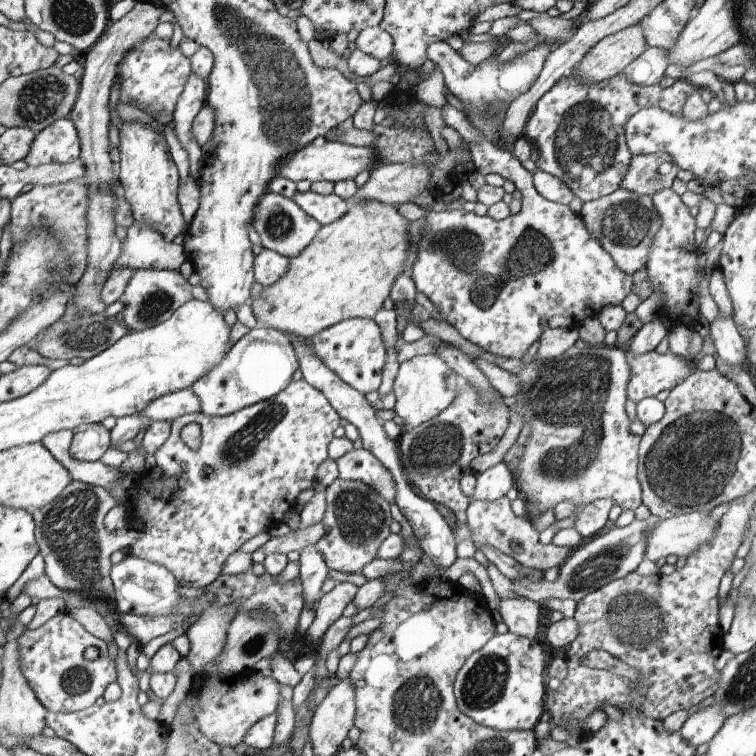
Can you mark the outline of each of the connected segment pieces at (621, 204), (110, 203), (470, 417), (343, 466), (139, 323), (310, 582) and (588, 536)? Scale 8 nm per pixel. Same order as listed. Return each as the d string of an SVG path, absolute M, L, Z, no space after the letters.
M620 188L608 196L586 202L579 216L585 222L586 228L601 241L606 252L609 252L616 261L618 268L630 275L646 266L654 236L662 228L662 218L654 208L653 197L634 194L628 192L626 188Z
M138 1L128 14L110 26L105 35L98 40L95 48L83 55L84 75L79 80L79 94L69 115L70 120L76 124L78 136L81 138L81 156L78 161L84 163L87 169L84 178L89 182L91 202L89 212L87 212L89 264L82 279L74 288L75 296L72 300L72 304L80 310L78 314L94 315L106 310L106 306L101 302L101 291L121 252L122 241L116 237L116 226L113 220L118 171L109 156L112 147L109 141L110 89L117 76L117 67L125 58L125 53L132 51L135 45L142 43L153 34L154 29L160 23L158 19L164 11L163 7Z
M459 379L455 400L445 411L426 424L428 430L424 430L424 426L418 425L416 430L406 428L401 435L401 440L398 442L399 454L403 474L405 478L408 478L407 482L410 482L410 485L413 485L424 499L442 504L448 510L453 511L459 523L467 523L466 510L471 501L462 493L461 479L466 473L471 473L471 463L476 456L491 452L498 445L509 427L509 408L510 404L502 399L496 399L494 404L480 404L479 391L470 382Z
M353 449L336 460L336 464L340 479L365 483L388 503L395 503L396 488L391 473L367 449Z
M141 269L136 271L118 300L122 304L124 325L130 331L144 331L161 325L182 304L193 299L191 285L179 271L171 269Z
M315 544L312 546L300 554L300 560L297 562L300 565L298 577L303 587L305 605L317 607L321 600L324 581L329 578L329 567Z
M596 500L594 503L589 503L576 516L575 530L582 536L583 542L592 540L611 525L609 523L609 513L613 506L614 502L612 500Z

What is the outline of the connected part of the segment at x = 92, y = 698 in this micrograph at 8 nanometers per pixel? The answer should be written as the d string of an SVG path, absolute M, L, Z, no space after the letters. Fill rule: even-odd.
M65 611L54 616L38 629L26 628L17 640L23 672L37 697L41 700L41 704L51 712L72 713L88 709L90 706L98 704L98 700L102 700L102 697L106 695L110 684L117 680L115 662L112 662L108 657L107 644L100 638L89 634L79 622L69 617ZM90 646L99 650L100 655L97 660L88 661L84 658L83 652Z

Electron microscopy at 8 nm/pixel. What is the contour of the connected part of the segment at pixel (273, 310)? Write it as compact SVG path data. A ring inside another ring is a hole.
M351 204L349 212L342 219L321 228L301 255L289 258L288 271L281 279L264 287L252 300L252 312L256 317L257 327L267 327L298 339L310 339L349 319L372 319L390 296L396 278L406 272L406 258L410 256L408 224L410 221L399 212L396 204Z

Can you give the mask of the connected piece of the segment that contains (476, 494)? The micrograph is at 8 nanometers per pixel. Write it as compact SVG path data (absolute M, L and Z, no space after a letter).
M504 462L476 475L472 501L495 502L506 496L511 488L516 487L516 480Z

